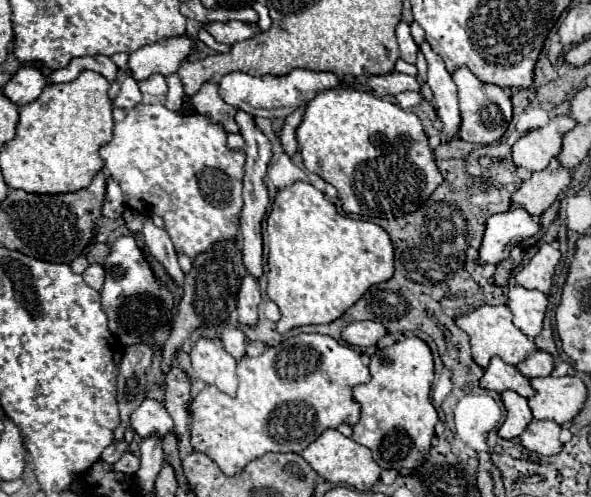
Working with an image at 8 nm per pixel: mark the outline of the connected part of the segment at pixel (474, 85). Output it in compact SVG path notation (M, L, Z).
M458 68L452 74L456 86L458 86L458 96L460 96L460 114L462 114L462 126L460 126L460 138L466 142L476 142L476 144L492 144L498 142L510 120L512 120L512 104L506 92L494 84L484 84L480 82L468 68Z

